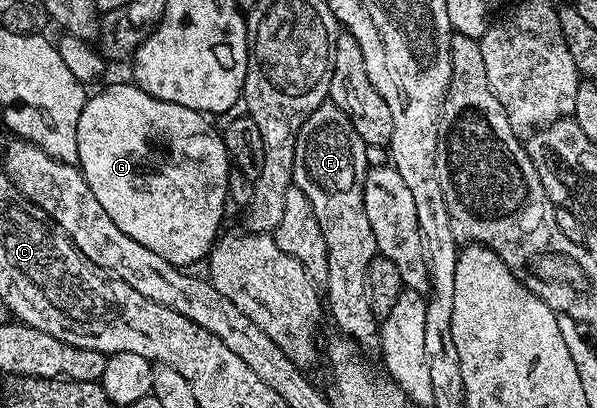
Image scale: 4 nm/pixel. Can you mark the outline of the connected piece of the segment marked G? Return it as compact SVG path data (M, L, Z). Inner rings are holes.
M134 82L111 83L104 91L99 91L90 96L87 104L81 109L81 117L77 121L77 164L79 170L83 172L84 179L93 189L94 196L97 197L102 208L109 213L110 220L133 238L140 245L153 250L158 256L169 261L173 266L180 269L187 269L190 263L206 260L210 256L211 248L214 247L216 239L221 233L219 225L223 221L223 206L228 206L227 196L227 173L229 170L229 160L227 150L223 144L222 134L218 130L211 128L212 120L201 111L194 111L185 105L173 105L169 101L154 99L149 93L145 93L140 87L135 86Z

